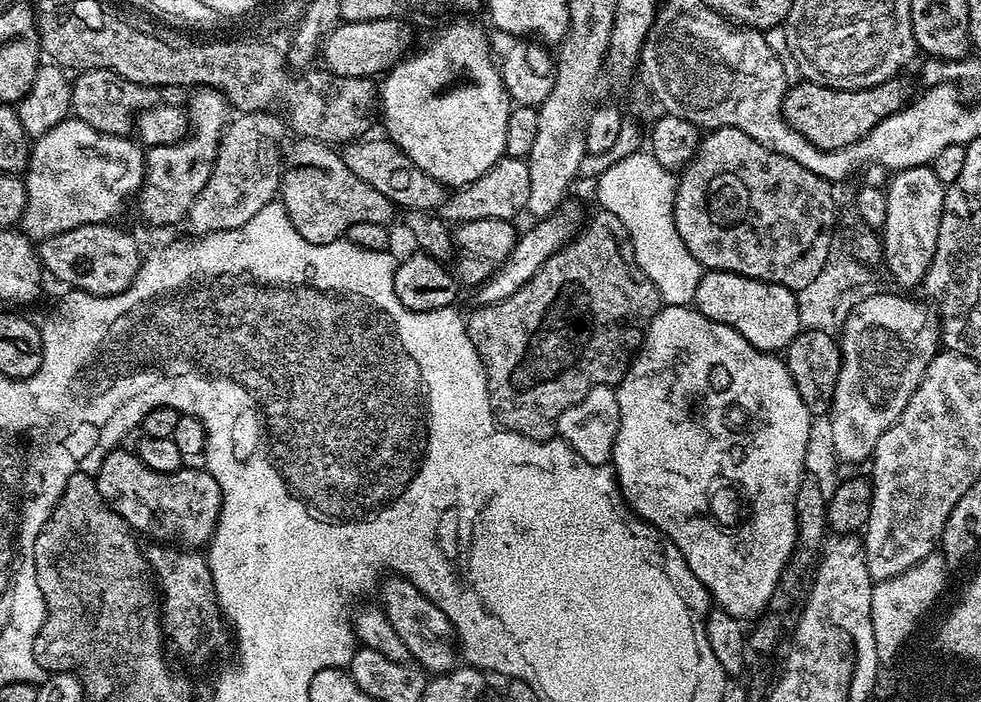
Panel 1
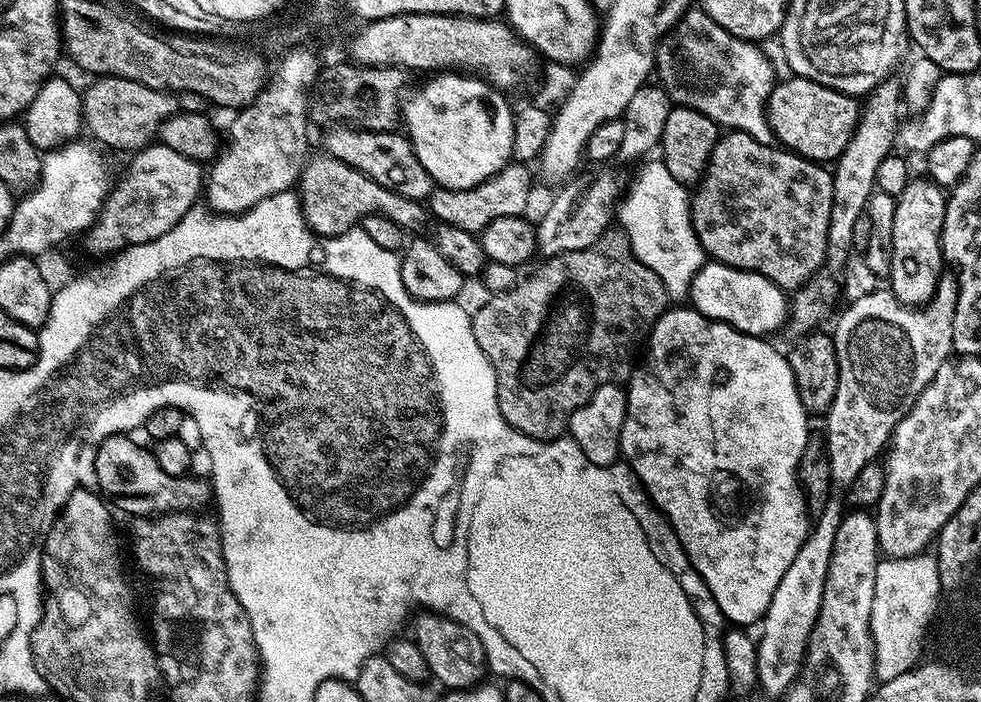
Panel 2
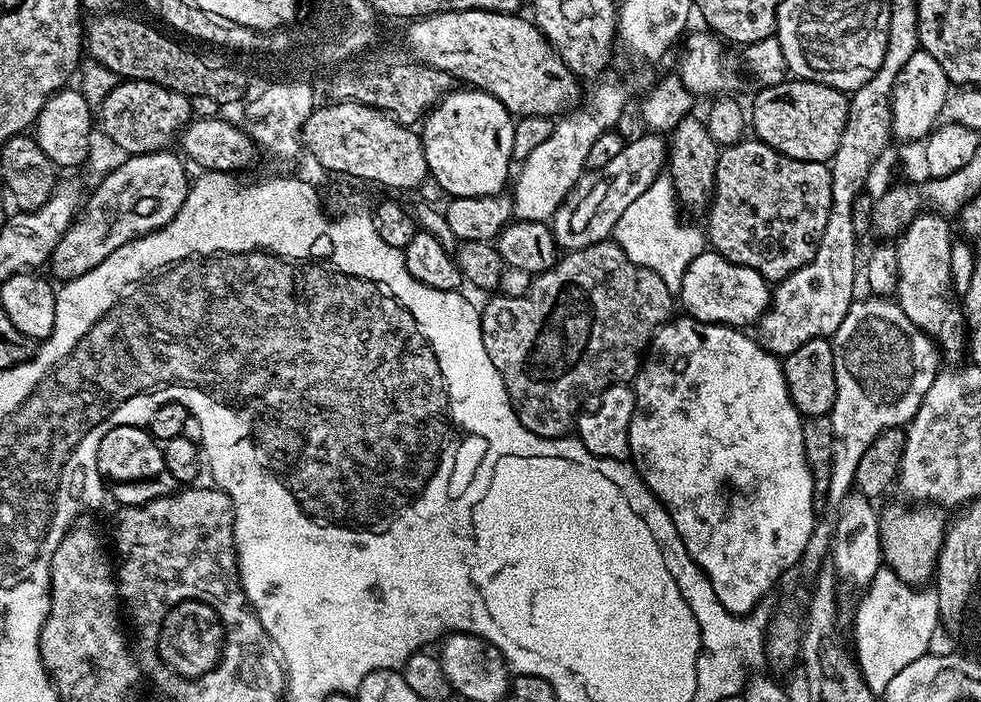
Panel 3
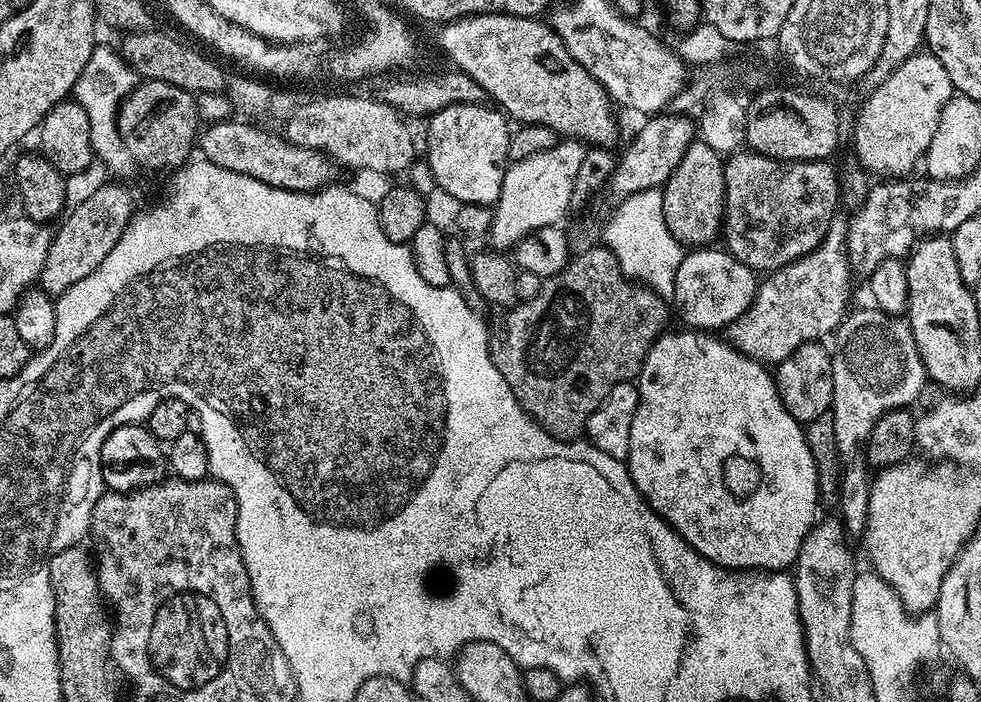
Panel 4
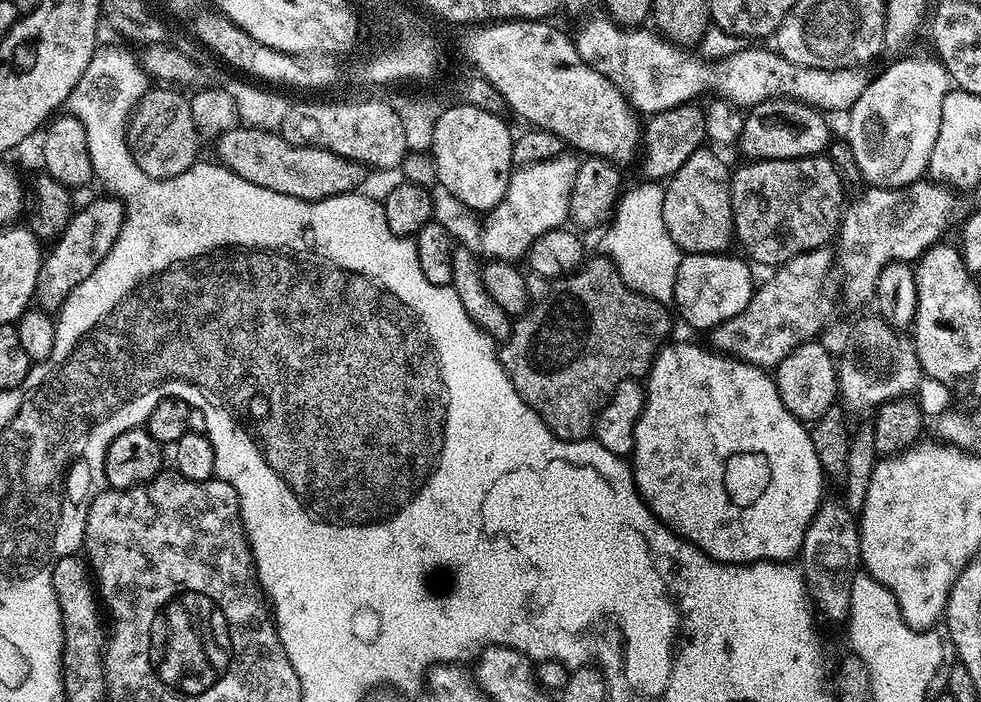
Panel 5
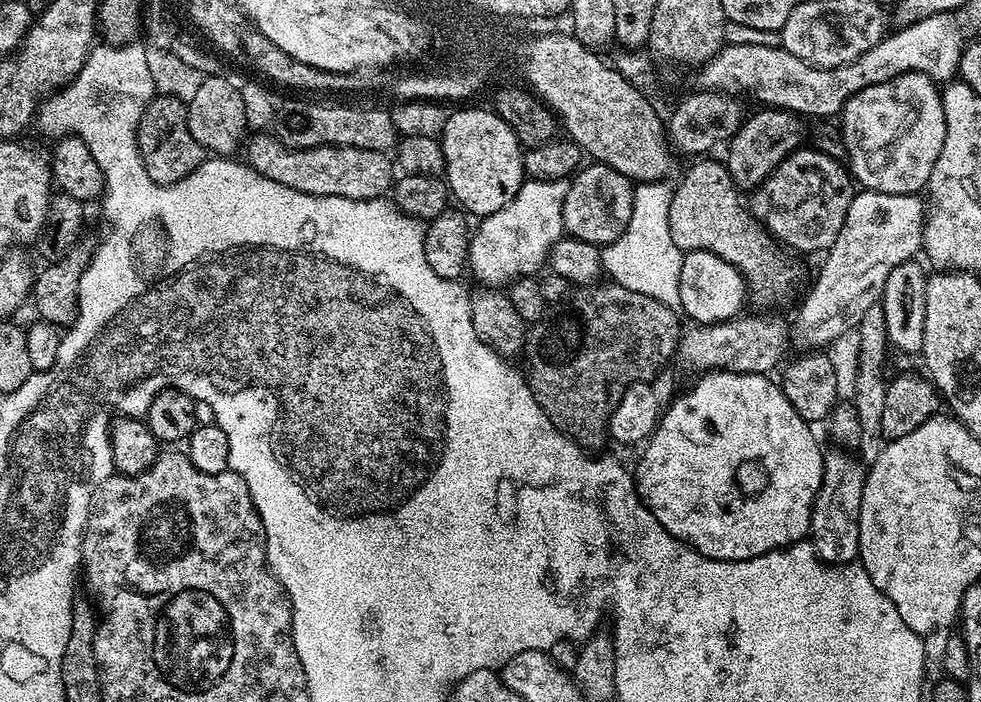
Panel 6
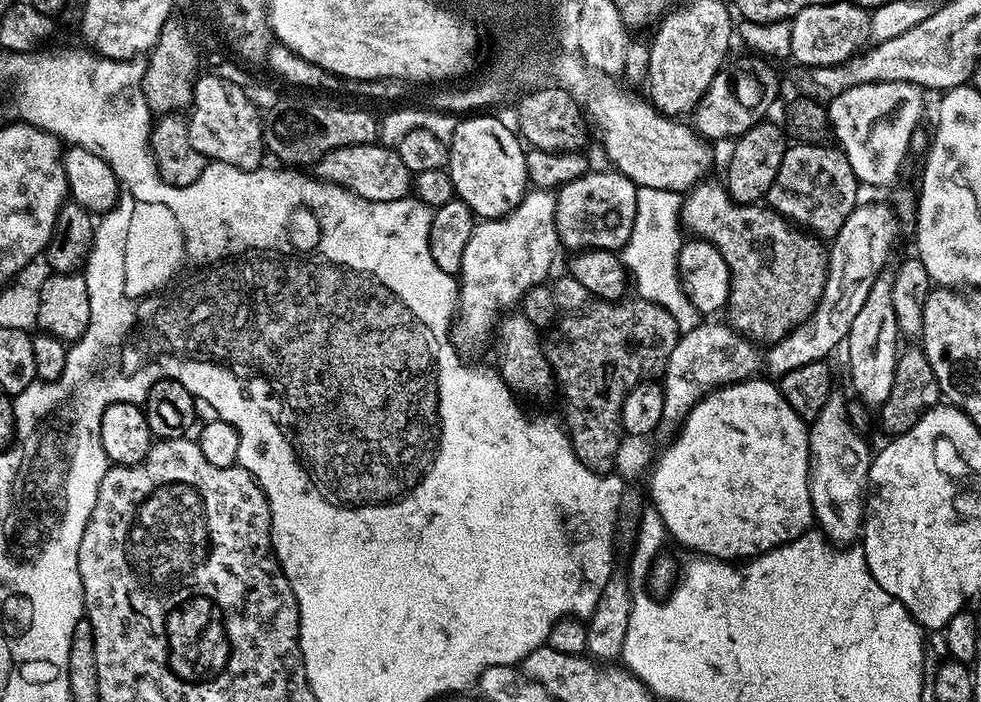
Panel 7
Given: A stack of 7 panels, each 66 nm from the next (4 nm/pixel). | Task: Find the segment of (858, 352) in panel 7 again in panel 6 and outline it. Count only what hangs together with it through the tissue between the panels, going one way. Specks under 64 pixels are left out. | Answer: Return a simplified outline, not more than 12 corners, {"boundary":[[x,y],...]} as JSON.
{"boundary":[[882,306],[856,329],[859,459],[872,465],[886,443],[884,354],[890,345]]}

